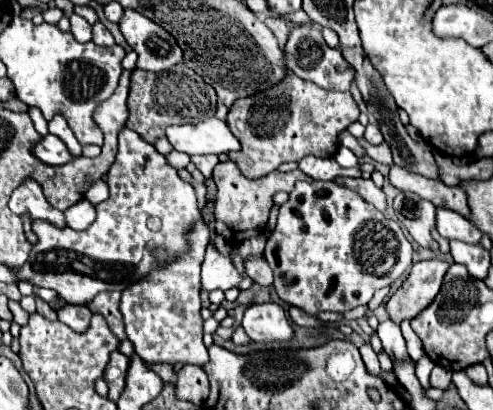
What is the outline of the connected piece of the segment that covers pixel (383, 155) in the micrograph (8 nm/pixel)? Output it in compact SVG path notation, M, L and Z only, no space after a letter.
M360 138L358 142L364 146L366 154L368 154L370 158L374 158L376 162L384 162L384 164L389 166L393 165L392 151L386 142L382 142L382 144L378 144L378 146L372 146L372 144L368 144L364 138Z

